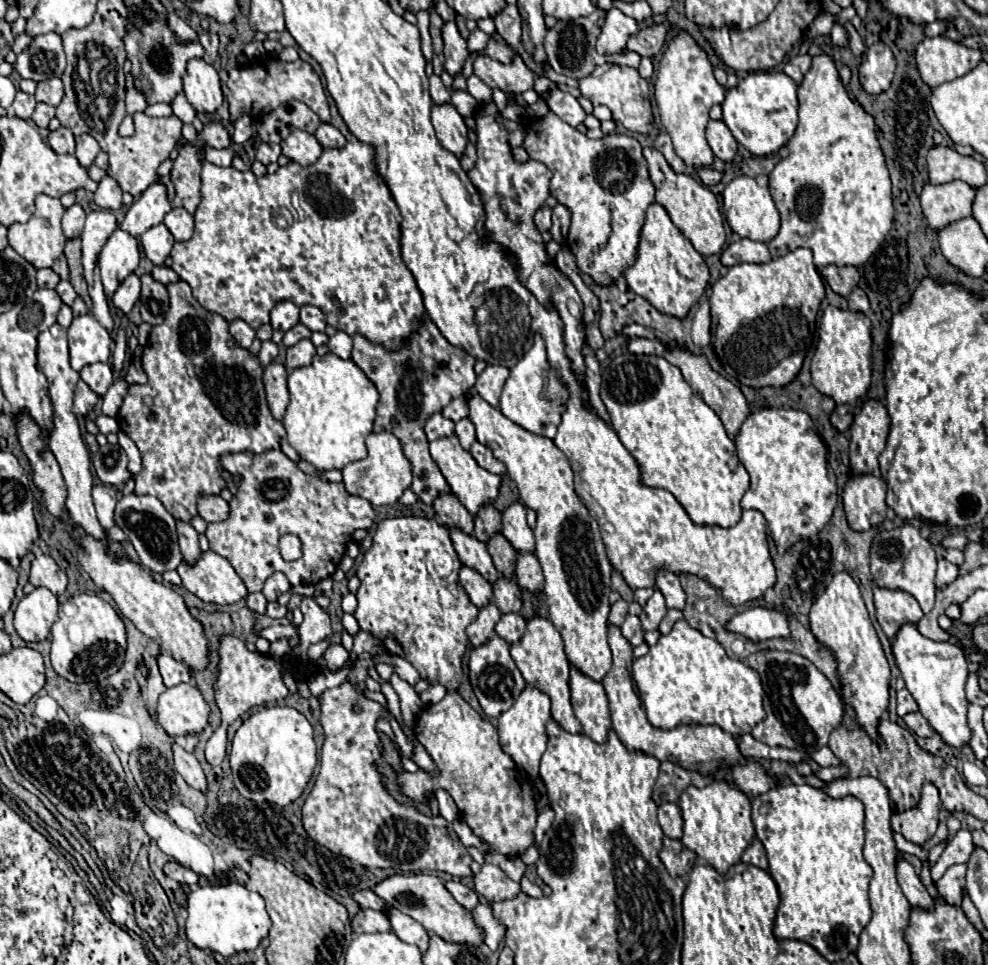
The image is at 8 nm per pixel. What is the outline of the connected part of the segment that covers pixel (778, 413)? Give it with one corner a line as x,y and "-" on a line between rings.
760,409
744,421
740,433
736,435
738,459
750,475
750,489
742,497
742,509
758,509
766,517
770,535
780,555
786,553
796,541
818,535
824,529
824,525
830,521
838,501
836,475
826,461
826,445
812,429
814,429
812,419
804,411

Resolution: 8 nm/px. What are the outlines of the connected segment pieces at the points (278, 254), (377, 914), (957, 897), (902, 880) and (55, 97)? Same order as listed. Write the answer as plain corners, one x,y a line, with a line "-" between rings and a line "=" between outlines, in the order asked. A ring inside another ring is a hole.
350,141
346,143
344,149
324,149
324,153
320,155
320,159
302,169
298,163
290,161
288,165
280,167
276,173
272,175
262,175
256,177
252,171
238,171
234,167
218,167
208,163
206,159
202,159
202,185
200,185
200,205
196,207
196,227
194,227
194,235
188,241
182,243
174,243
174,249
170,253
172,257
172,269
178,273
180,279
184,279
190,287
194,297
198,299
198,303
212,311
222,315
226,321
234,321
234,319
242,319
248,325
252,325
252,329
258,329
260,325
268,323
270,319
270,311
278,301
292,301
294,305
302,307
302,305
316,305
322,309
322,313
328,317
328,323
338,329
338,331
346,331
348,335
356,335
360,333
362,337
366,337
370,343
382,345
388,351
398,351
404,347
404,343
408,341
408,337
418,331
422,327
422,319
426,317
426,309
424,309
424,301
422,301
422,293
410,273
410,269
404,265
402,261
402,253
400,253
400,211
396,209
396,203
392,201
392,195
388,193
388,189
384,189
384,185
380,185
380,177
376,177
376,167
372,165
372,147
364,145
360,141
-
292,193
298,193
300,199
300,207
304,209
306,217
300,219
296,209
290,203
=
360,909
352,917
352,931
354,933
378,933
378,931
392,931
392,929
384,911
=
950,865
948,871
944,873
944,877
936,883
938,893
950,903
960,907
962,897
964,897
964,889
966,889
966,865
=
904,859
898,861
896,875
898,875
898,883
900,883
900,887
902,887
902,891
908,897
912,907
918,907
922,911
932,911
934,909
934,899
928,895
926,887
920,883
918,875
914,873
914,869
908,861
904,861
=
60,77
40,81
36,87
36,101
40,101
40,103
56,107
62,101
62,97
64,97
64,87
62,87

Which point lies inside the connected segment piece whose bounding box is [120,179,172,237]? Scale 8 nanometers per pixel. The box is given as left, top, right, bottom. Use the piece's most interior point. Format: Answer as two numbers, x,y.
148,210

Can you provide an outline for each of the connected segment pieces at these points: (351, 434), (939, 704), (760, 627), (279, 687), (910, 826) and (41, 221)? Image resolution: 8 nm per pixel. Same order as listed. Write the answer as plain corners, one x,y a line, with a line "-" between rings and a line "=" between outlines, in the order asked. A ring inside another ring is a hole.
334,353
316,355
312,365
294,369
288,375
288,389
290,389
290,405
282,419
286,427
286,439
296,449
296,453
314,465
316,469
344,469
348,463
366,457
366,437
372,433
372,423
376,417
378,405
378,391
374,383
362,373
362,369
354,361
344,361
=
902,625
900,633
892,641
892,653
896,665
902,673
906,689
916,699
920,713
926,717
930,727
942,737
950,747
964,747
970,743
972,731
966,721
966,679
968,679
968,661
960,647
952,643
936,643
922,637
916,625
=
752,607
744,613
738,613
730,619
728,631
742,633
744,637
752,641
764,641
772,637
788,637
788,619
782,611
764,609
764,607
=
222,637
220,641
220,677
216,683
216,703
222,711
222,723
228,727
250,707
284,699
290,691
282,681
282,659
252,653
244,641
236,637
=
926,783
922,789
922,799
916,809
896,813
892,817
894,833
900,833
906,841
914,845
924,845
938,827
938,789
932,783
=
48,195
36,197
36,211
30,217
30,221
28,223
12,223
8,227
10,247
18,255
22,255
26,261
30,261
36,269
52,267
52,263
62,255
64,243
66,243
66,237
64,237
62,227
60,227
62,215
64,215
64,207
62,207
60,199
54,199
54,197
48,197

